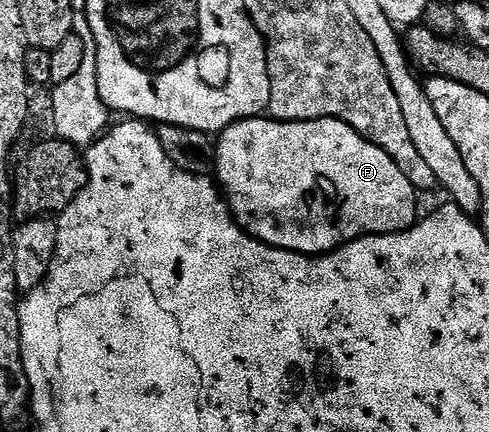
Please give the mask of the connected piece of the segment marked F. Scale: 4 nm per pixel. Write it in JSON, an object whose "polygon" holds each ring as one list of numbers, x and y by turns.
{"polygon":[[270,117,241,119,238,123,229,125,224,131,218,132,217,142,214,144,213,171,217,176,218,186,226,198,227,206,231,209,231,216,247,234,252,235,255,239,260,239,263,243,268,243,270,247,276,247,282,251,292,251,298,255,325,255,329,251,336,251,337,248,352,243,354,239,359,239,363,235,397,233,409,229,417,221,417,214,415,215,417,192,415,186,409,181,409,177,405,177,405,173,401,173,401,169,397,169,397,161,393,161,393,157,389,157,389,153,385,153,385,149,363,139,349,125,336,119,314,119,296,123,283,123,279,119]]}

